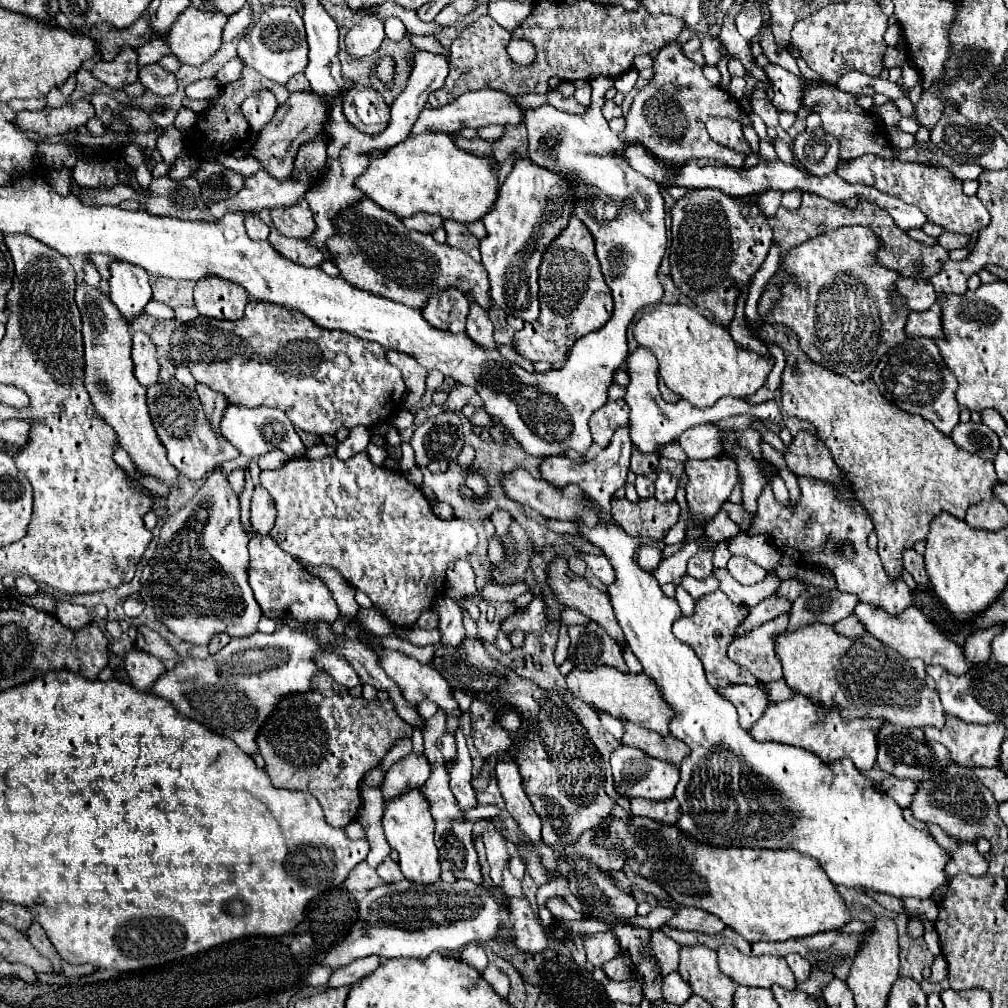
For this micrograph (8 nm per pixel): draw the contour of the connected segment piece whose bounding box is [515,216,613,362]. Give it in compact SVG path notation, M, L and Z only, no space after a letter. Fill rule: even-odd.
M571 216L567 228L551 242L543 256L539 266L539 302L539 318L525 322L525 328L515 334L519 354L531 362L563 360L581 336L599 330L613 314L613 296L603 280L593 236L575 216Z

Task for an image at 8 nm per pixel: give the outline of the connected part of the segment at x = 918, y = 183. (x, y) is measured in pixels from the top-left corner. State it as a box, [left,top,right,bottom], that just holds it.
[837,154,989,234]

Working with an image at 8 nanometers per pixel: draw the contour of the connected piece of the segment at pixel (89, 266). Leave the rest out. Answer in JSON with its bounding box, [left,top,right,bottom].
[85,258,101,286]

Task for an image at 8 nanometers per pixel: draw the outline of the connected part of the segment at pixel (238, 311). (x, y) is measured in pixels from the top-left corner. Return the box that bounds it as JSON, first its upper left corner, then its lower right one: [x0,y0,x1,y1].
[195,278,249,320]

